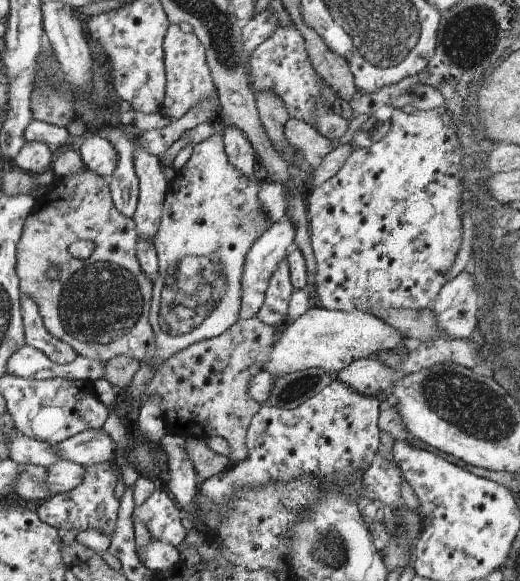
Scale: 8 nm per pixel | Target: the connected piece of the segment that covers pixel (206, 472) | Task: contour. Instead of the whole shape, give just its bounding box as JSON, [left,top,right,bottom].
[186,438,229,483]

